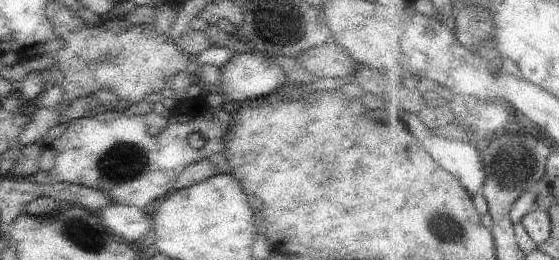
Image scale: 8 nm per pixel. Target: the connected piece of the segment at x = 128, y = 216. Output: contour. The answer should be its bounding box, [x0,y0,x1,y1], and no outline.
[100,204,153,243]

